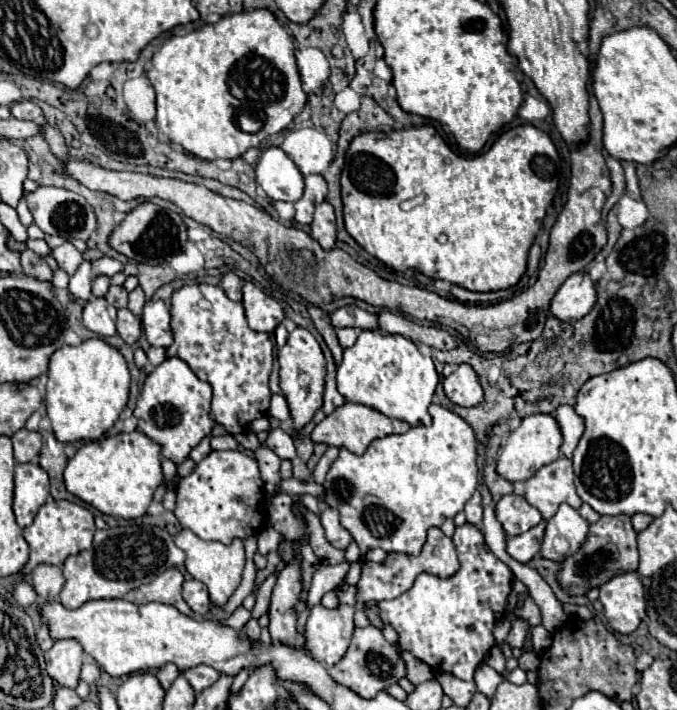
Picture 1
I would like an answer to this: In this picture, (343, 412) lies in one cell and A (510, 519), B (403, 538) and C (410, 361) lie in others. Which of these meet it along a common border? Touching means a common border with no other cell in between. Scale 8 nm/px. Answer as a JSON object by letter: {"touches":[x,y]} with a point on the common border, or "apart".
{"A":"apart","B":{"touches":[371,442]},"C":{"touches":[380,412]}}

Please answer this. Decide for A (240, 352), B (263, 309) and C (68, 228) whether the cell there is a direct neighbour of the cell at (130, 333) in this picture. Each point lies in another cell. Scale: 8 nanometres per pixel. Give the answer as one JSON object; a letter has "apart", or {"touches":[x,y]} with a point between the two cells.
{"A":"apart","B":"apart","C":"apart"}

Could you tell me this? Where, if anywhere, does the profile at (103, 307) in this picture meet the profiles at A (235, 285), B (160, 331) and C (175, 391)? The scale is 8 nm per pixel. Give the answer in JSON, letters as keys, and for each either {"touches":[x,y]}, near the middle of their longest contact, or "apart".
{"A":"apart","B":"apart","C":"apart"}

